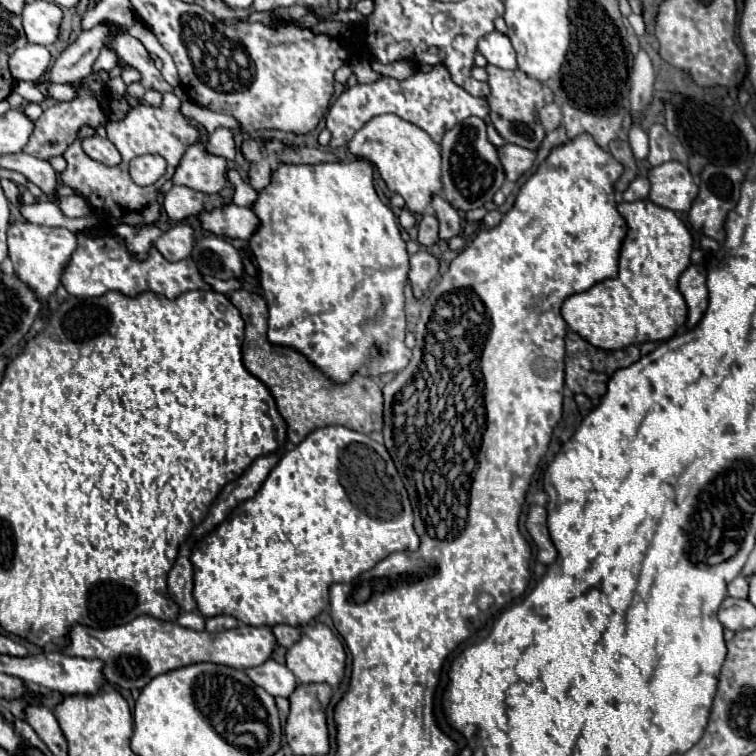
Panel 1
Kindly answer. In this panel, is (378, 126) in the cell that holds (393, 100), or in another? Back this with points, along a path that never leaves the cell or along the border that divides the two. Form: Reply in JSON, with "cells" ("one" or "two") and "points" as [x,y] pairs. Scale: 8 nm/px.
{"cells":"two","points":[[348,146],[355,133],[365,123],[371,121],[373,117],[386,114],[396,115],[413,125],[417,125],[417,127],[426,131],[433,141]]}

